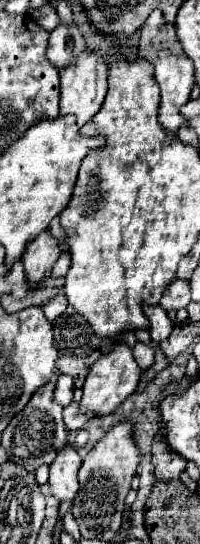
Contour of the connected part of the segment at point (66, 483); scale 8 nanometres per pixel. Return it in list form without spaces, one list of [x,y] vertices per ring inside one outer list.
[[[66,445],[64,451],[60,451],[60,455],[56,455],[56,459],[50,463],[48,485],[50,485],[50,493],[58,501],[74,501],[78,493],[80,465],[82,461],[76,449],[72,449],[70,445]]]

